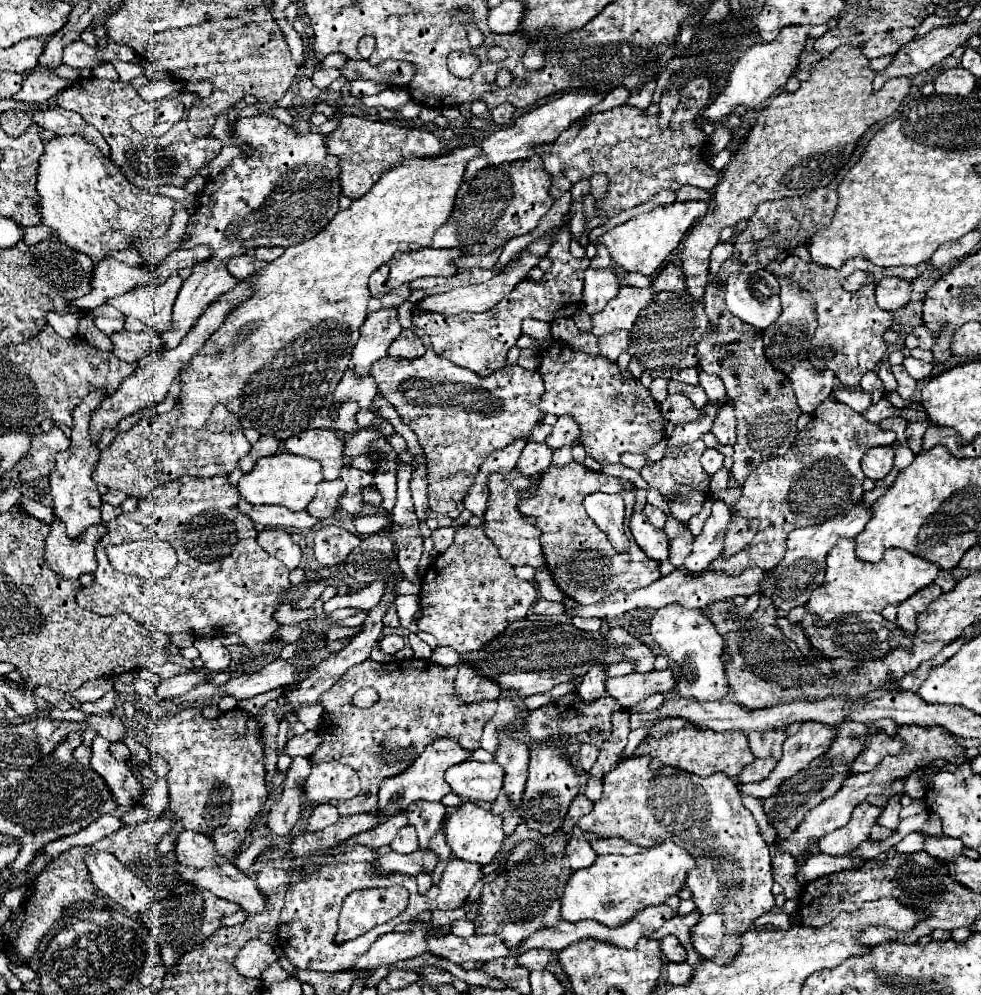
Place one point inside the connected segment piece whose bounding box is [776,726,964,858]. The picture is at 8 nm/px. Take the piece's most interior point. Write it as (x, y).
(921, 745)

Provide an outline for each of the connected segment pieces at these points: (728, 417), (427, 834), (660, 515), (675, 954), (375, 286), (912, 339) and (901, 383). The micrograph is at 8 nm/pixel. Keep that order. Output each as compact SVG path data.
M732 404L718 410L714 424L712 424L712 434L716 436L716 440L722 446L726 446L726 444L732 446L736 442L736 418L734 418Z
M420 802L420 804L412 804L412 808L408 808L406 814L408 814L408 822L418 832L420 850L428 850L428 842L440 830L440 820L446 814L444 804L442 802Z
M646 504L644 516L650 520L650 524L652 524L654 528L664 528L664 524L666 524L666 514L664 514L660 508L652 506L652 504Z
M666 936L660 942L662 954L666 956L666 960L670 962L684 962L686 960L686 948L680 944L680 940L676 940L676 936Z
M384 264L384 266L380 266L376 272L372 272L368 288L370 288L370 294L372 294L374 298L382 298L382 296L386 294L384 282L386 282L386 278L388 278L388 270L390 270L388 264Z
M924 324L914 326L912 332L906 336L904 344L906 344L906 348L926 348L926 350L930 350L936 344L936 332L932 332Z
M892 366L892 374L896 376L896 382L898 382L898 394L908 400L914 396L916 392L916 380L912 376L908 376L908 372L902 368L902 366Z

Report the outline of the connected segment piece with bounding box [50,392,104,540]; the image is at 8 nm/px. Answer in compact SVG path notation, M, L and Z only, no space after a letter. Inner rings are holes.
M92 392L88 394L80 406L76 406L76 410L72 412L74 416L74 426L72 426L72 444L66 452L58 452L56 456L56 468L50 472L50 488L52 488L52 500L54 500L54 514L66 524L68 536L70 538L80 538L90 526L96 526L102 522L100 518L100 492L96 490L96 484L92 480L92 472L94 466L98 462L98 448L94 446L92 438L90 438L90 414L100 406L100 402L104 400L104 396L100 396L100 392Z

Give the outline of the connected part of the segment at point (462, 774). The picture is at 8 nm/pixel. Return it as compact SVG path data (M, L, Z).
M468 760L460 762L446 772L446 782L450 784L452 792L458 794L462 800L486 800L494 802L498 792L502 790L504 770L496 762L478 762Z

